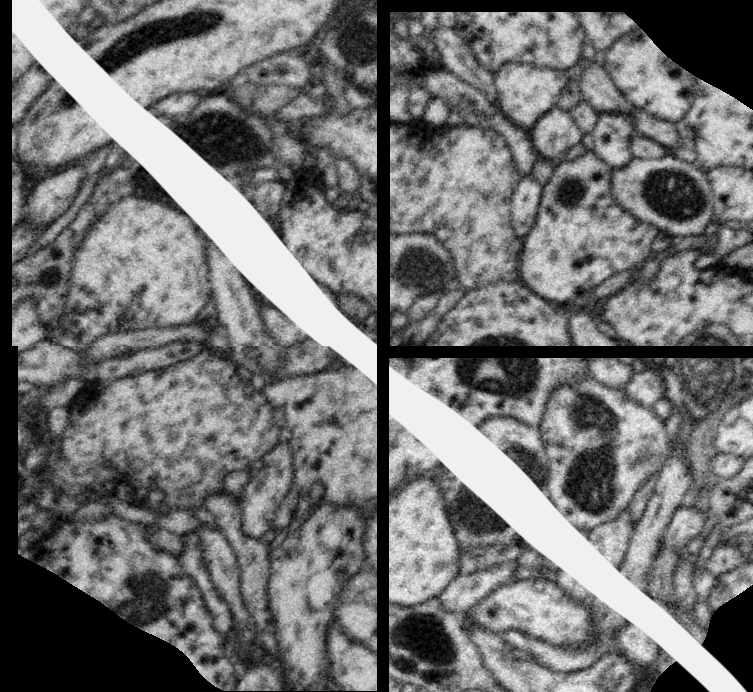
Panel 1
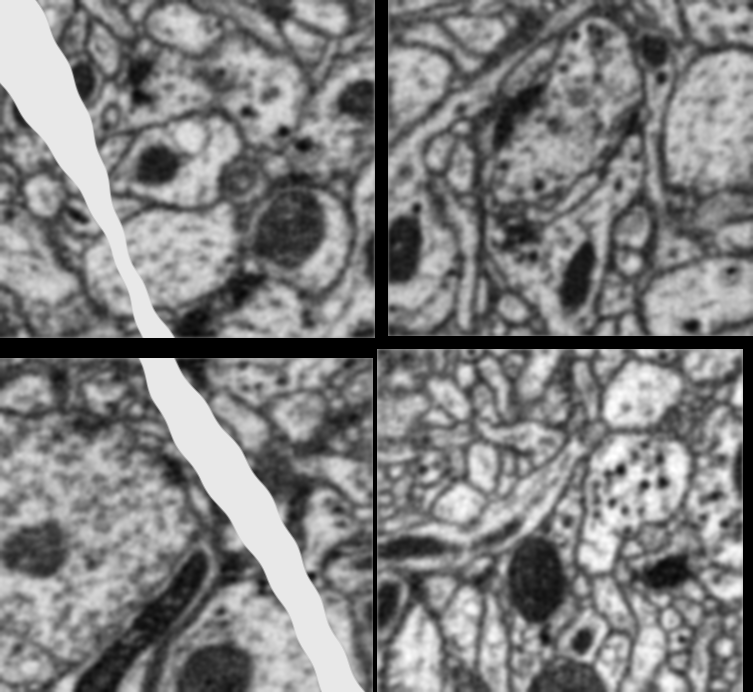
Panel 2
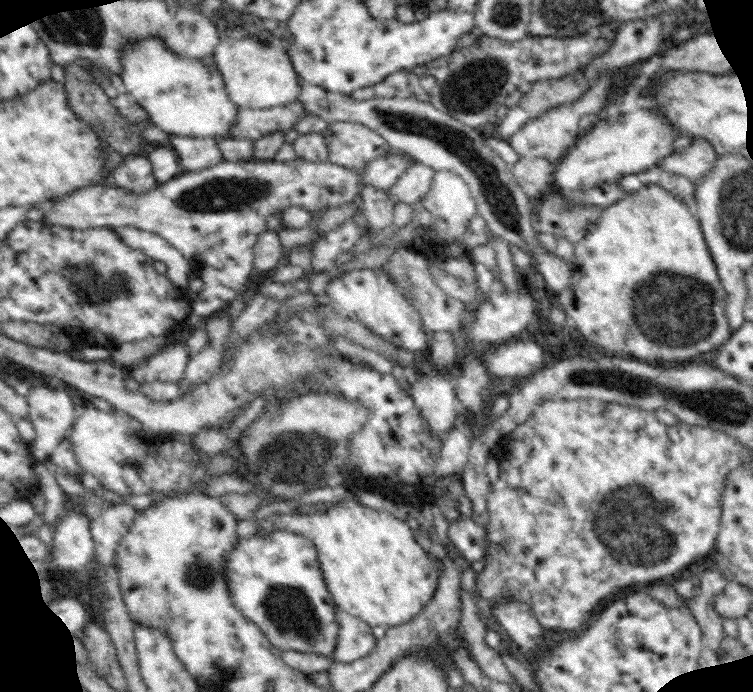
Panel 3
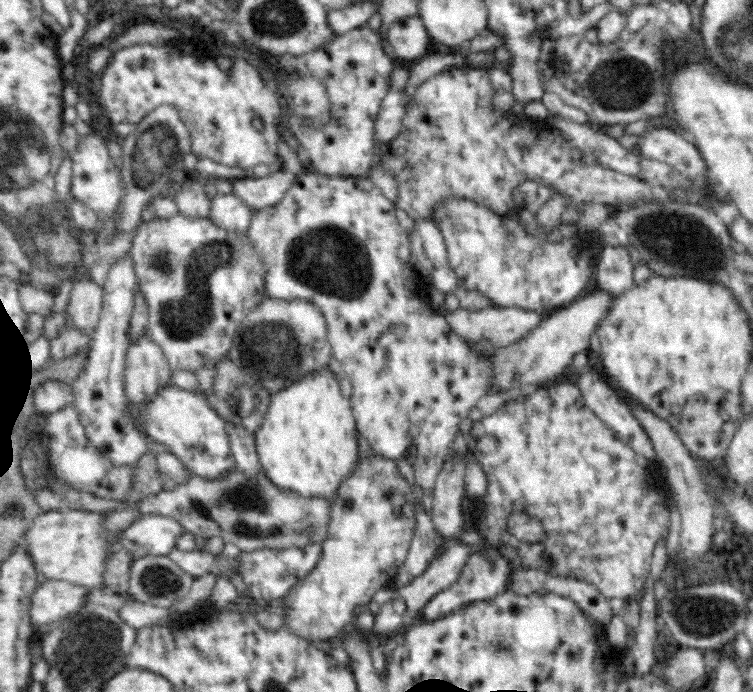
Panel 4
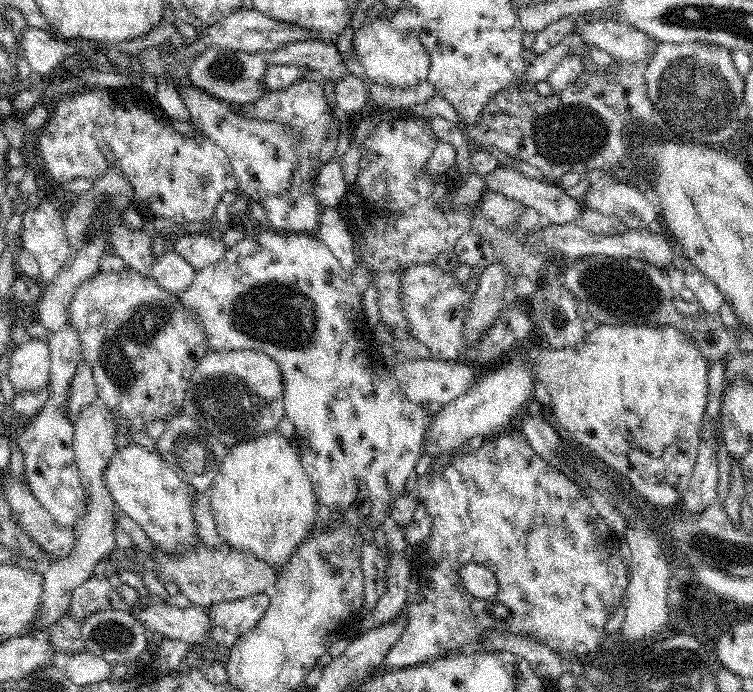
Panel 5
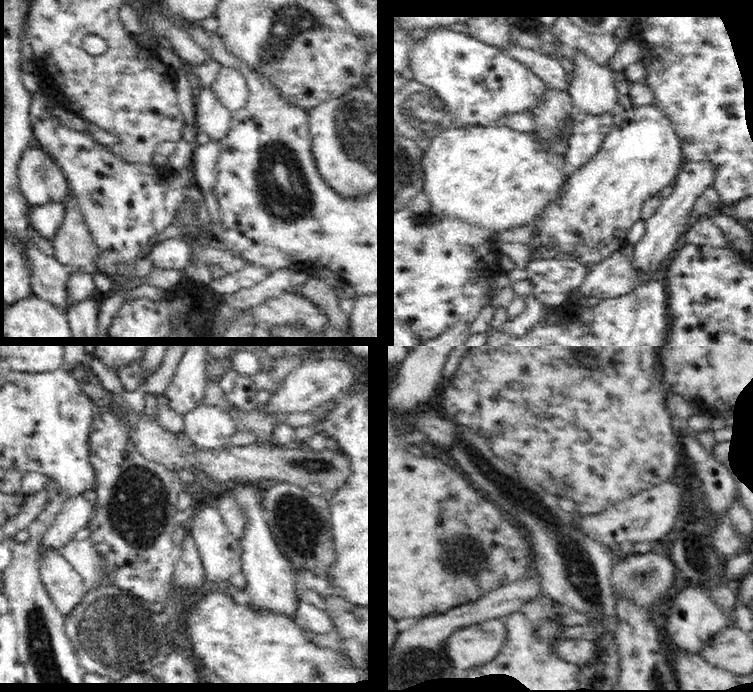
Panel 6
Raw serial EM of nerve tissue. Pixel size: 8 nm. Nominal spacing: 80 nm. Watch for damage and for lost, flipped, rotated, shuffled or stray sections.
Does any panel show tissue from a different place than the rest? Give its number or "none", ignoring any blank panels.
none

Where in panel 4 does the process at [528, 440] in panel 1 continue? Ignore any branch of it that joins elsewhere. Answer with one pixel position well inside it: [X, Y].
[279, 343]

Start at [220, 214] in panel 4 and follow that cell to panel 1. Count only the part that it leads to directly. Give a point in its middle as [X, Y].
[609, 371]

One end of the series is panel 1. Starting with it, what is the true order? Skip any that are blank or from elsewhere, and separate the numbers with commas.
1, 4, 5, 6, 2, 3

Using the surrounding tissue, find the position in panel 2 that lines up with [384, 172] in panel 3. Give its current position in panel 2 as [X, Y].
[502, 456]

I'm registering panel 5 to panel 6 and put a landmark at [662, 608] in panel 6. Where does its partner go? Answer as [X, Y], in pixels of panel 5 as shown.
[740, 623]

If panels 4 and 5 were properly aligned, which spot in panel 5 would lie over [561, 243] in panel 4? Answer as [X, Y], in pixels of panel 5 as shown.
[509, 291]

